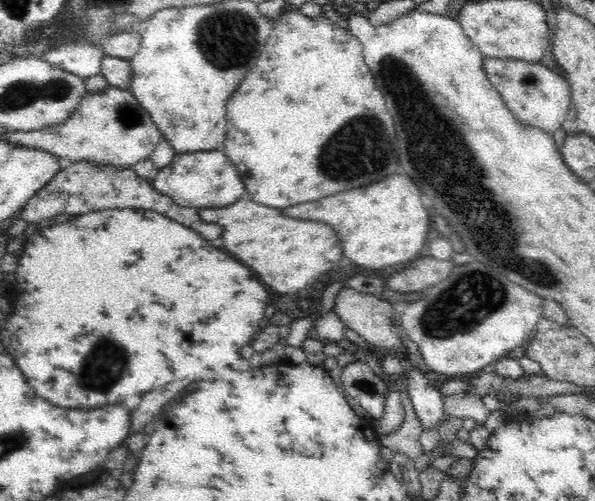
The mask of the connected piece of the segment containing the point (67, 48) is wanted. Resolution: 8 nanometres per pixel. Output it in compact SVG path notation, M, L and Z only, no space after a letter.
M88 42L66 43L55 49L48 49L39 60L48 62L70 74L86 79L101 74L105 52L101 44Z

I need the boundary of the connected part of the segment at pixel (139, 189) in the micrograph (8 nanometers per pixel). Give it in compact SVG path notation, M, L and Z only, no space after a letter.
M74 162L63 166L40 190L23 206L20 218L29 224L50 220L62 214L86 214L110 209L143 208L159 212L177 223L202 234L206 240L214 240L222 236L222 228L218 224L206 224L200 220L198 208L184 207L176 204L167 195L152 188L151 178L144 179L131 168L114 168L107 164L95 162Z

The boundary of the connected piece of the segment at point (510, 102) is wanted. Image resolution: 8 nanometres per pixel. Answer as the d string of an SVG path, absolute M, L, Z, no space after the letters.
M486 57L484 71L518 123L550 134L563 128L571 105L571 89L563 76L548 70L541 62L531 63L504 58Z

